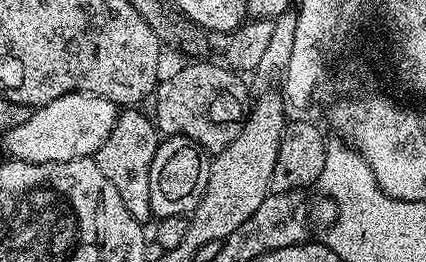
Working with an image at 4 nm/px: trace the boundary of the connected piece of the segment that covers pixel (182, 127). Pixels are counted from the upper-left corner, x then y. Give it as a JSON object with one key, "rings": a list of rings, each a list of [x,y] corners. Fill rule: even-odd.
{"rings":[[[199,59],[188,63],[173,79],[160,81],[154,94],[153,120],[163,135],[178,135],[193,139],[208,154],[219,153],[243,129],[249,112],[247,85],[242,76],[226,64],[210,65],[210,60]]]}

